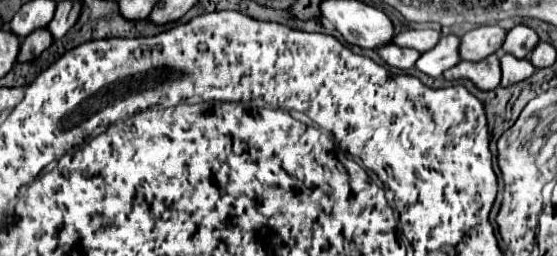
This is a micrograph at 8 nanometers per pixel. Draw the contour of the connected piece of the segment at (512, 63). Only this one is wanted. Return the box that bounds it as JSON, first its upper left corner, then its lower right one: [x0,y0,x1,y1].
[500,53,536,87]

